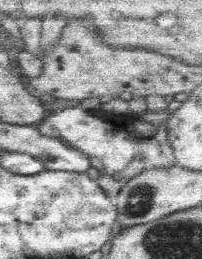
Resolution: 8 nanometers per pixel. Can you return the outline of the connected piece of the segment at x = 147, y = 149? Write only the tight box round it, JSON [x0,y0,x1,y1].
[34,107,176,175]

